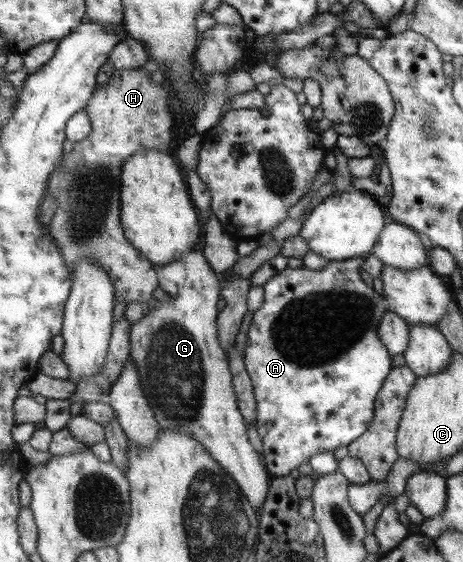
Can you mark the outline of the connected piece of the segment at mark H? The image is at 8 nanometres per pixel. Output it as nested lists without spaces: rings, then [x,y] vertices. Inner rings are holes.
[[[142,67],[117,70],[106,83],[96,86],[84,110],[90,121],[89,135],[72,142],[71,151],[61,155],[57,169],[47,179],[45,193],[57,203],[47,233],[60,247],[70,280],[74,264],[87,258],[108,273],[115,302],[147,302],[153,297],[157,277],[154,266],[125,240],[120,227],[121,164],[137,151],[169,150],[173,123],[169,93],[151,83]]]

